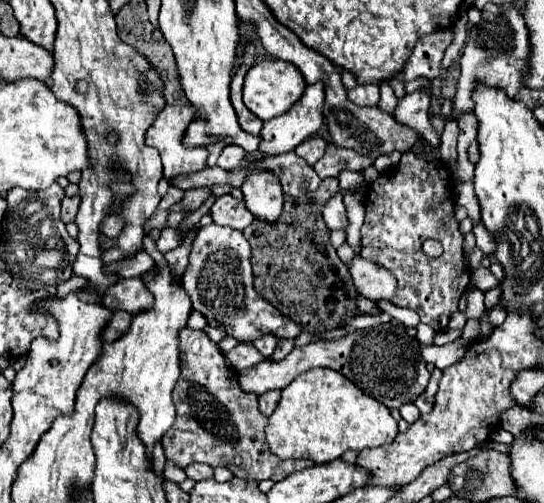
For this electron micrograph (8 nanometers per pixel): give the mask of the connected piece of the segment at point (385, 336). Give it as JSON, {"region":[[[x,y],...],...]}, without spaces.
{"region":[[[379,325],[371,329],[351,331],[335,341],[315,341],[305,347],[295,347],[285,359],[263,359],[259,365],[243,369],[237,373],[237,381],[245,393],[263,395],[273,389],[287,387],[299,373],[305,373],[313,367],[329,367],[351,379],[363,393],[377,399],[389,409],[399,409],[403,403],[415,401],[429,383],[431,373],[425,367],[425,361],[419,351],[419,341],[409,337],[405,329],[397,325]]]}

